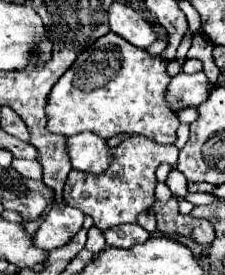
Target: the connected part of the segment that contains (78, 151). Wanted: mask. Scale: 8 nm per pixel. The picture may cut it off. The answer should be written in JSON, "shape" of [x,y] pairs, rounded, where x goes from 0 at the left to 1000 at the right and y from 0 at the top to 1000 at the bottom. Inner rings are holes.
{"shape":[[[347,487],[293,502],[302,567],[320,589],[320,618],[453,633],[489,596],[489,538],[471,509],[444,509],[427,487]]]}

